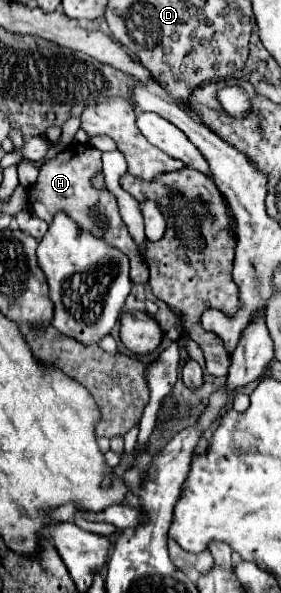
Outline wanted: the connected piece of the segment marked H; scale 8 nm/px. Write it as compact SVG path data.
M71 143L67 149L61 151L57 157L43 163L37 183L27 189L29 191L29 207L33 209L33 213L37 217L41 217L47 223L51 223L51 219L59 211L67 213L81 231L91 231L93 235L99 235L99 239L107 239L107 243L111 243L111 247L123 251L129 257L133 283L141 283L141 285L149 283L147 265L145 265L143 257L139 255L137 243L133 241L131 233L127 231L125 221L121 219L117 197L107 187L97 189L91 183L91 179L101 173L101 155L103 153L99 149L95 151L95 147L89 143Z

